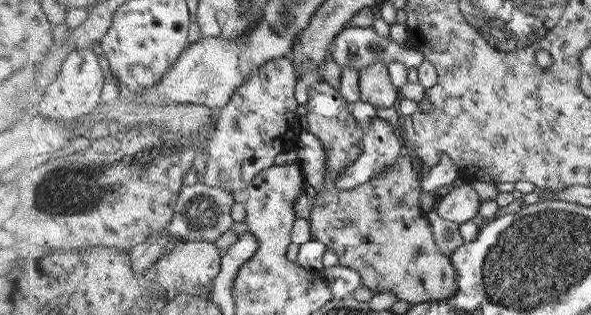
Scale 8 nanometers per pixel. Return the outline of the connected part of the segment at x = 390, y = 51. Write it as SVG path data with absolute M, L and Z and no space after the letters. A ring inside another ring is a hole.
M345 26L342 31L337 33L333 43L334 45L331 46L332 57L335 64L340 68L344 66L345 68L356 68L360 71L362 68L367 68L376 62L389 64L396 60L406 66L408 70L411 70L411 68L417 69L425 60L422 52L408 45L399 45L392 37L379 36L372 26L367 28Z

